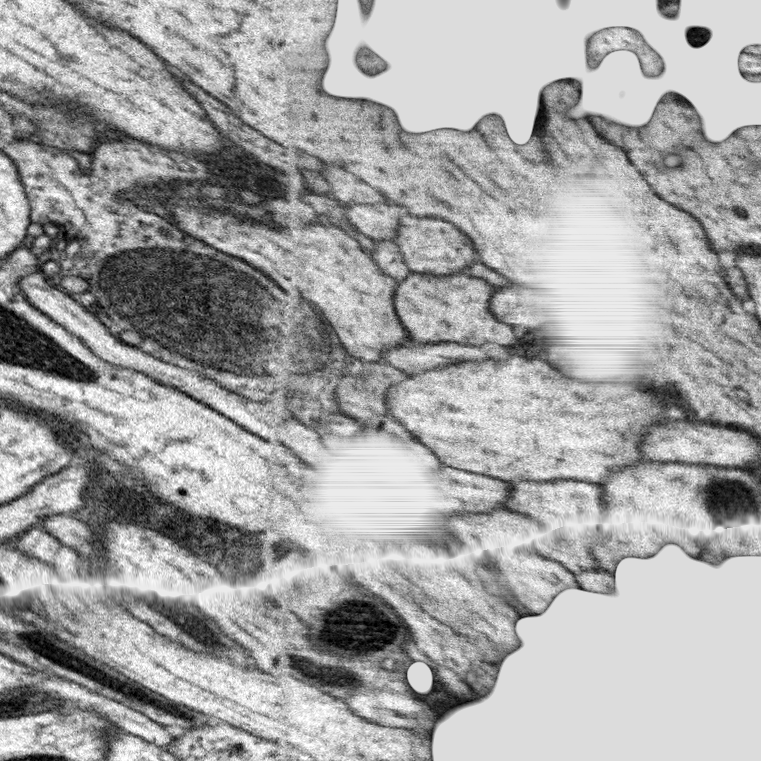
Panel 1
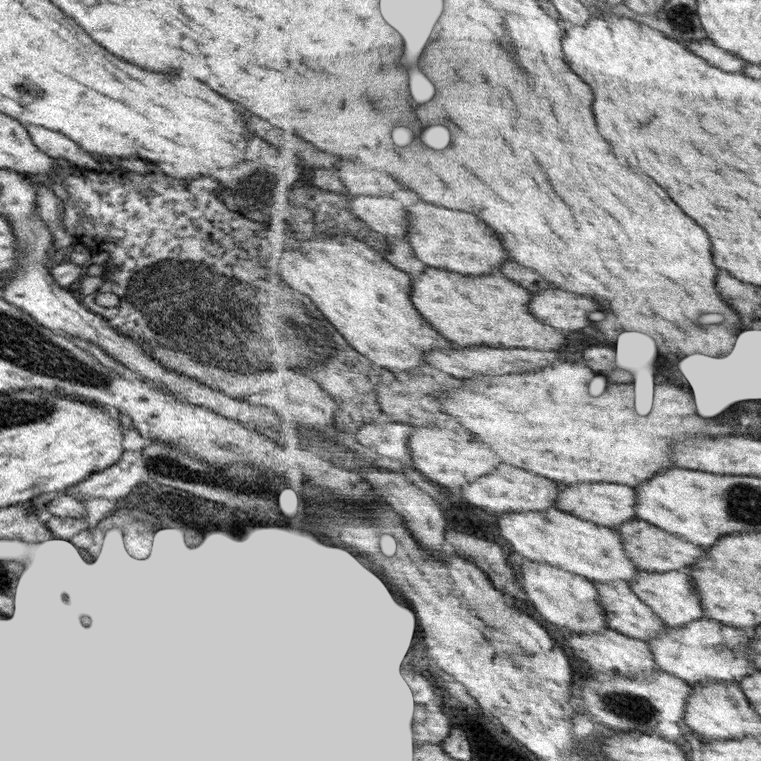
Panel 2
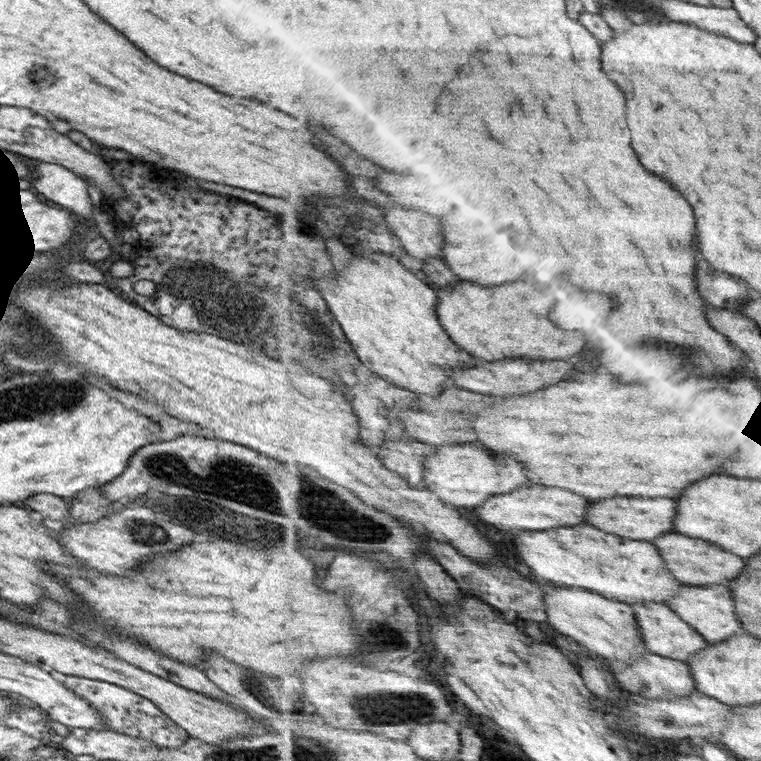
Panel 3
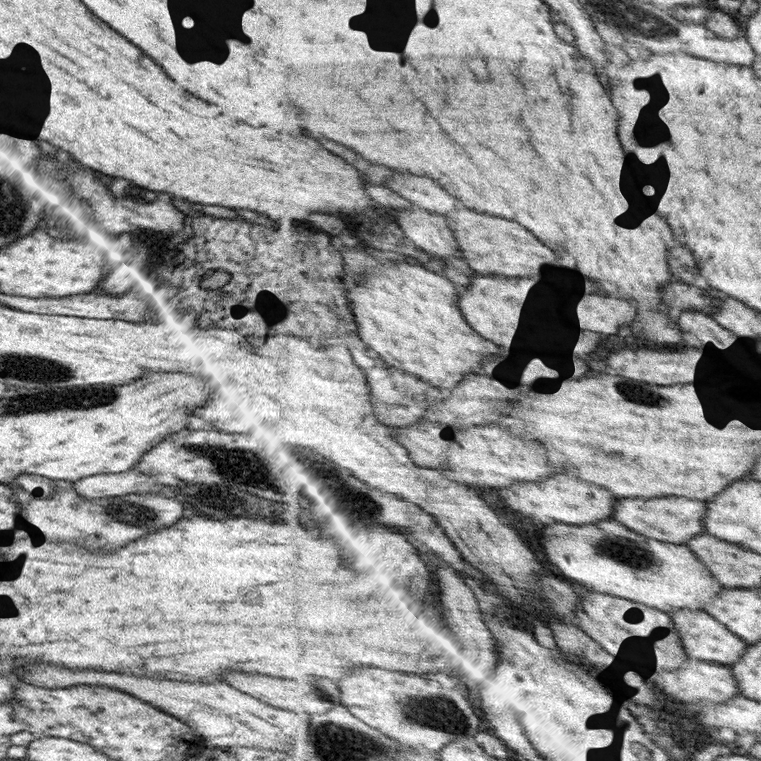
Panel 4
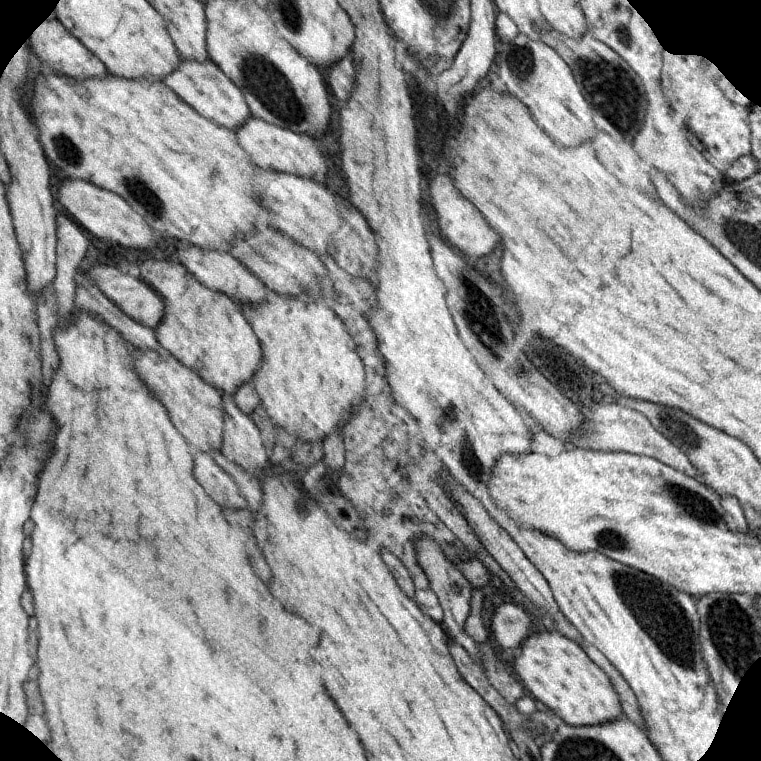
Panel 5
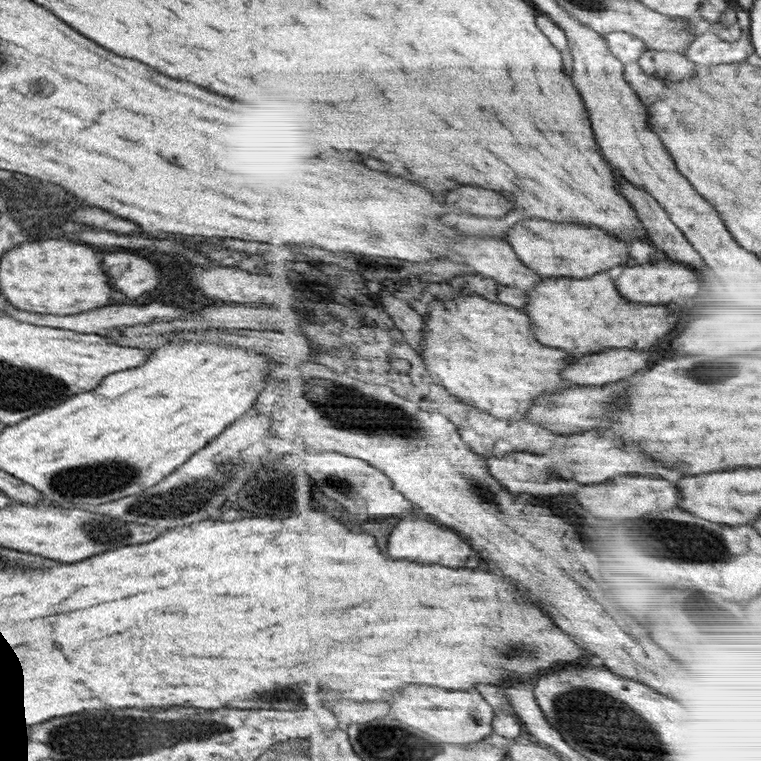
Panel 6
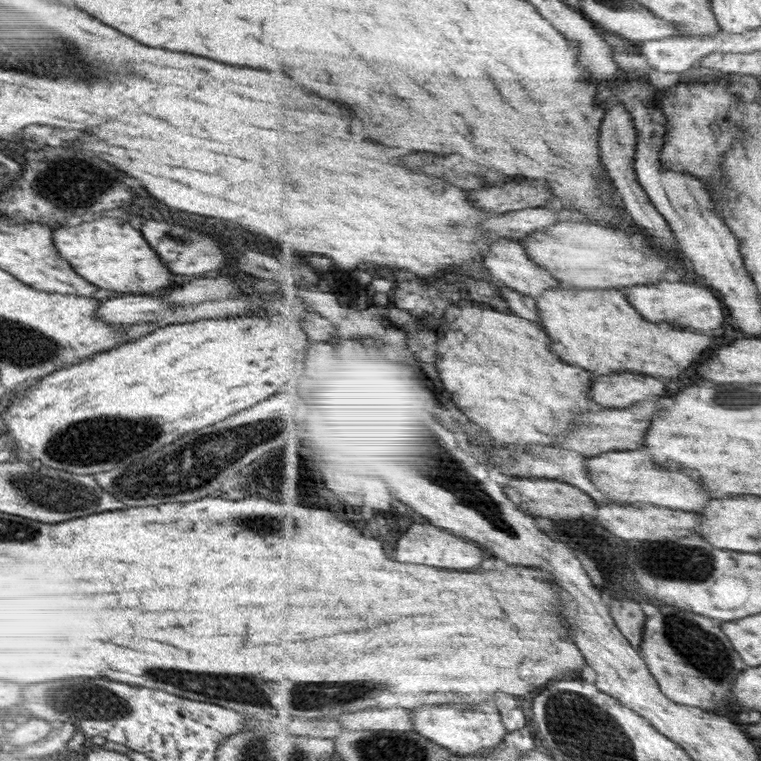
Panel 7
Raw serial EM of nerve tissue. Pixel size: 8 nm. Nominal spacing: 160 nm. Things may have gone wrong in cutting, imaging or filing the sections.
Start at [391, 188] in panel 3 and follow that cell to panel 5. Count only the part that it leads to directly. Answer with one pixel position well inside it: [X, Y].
[219, 485]

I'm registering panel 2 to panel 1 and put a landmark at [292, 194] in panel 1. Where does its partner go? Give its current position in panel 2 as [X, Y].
[280, 187]

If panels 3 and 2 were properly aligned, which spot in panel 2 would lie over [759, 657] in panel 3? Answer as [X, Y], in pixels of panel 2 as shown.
[747, 646]

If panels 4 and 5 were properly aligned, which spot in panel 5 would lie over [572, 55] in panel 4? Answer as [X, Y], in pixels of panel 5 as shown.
[31, 518]

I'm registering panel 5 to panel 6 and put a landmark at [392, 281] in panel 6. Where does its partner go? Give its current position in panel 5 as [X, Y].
[318, 459]

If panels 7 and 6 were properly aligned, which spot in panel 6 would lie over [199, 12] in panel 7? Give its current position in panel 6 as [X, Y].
[179, 28]

